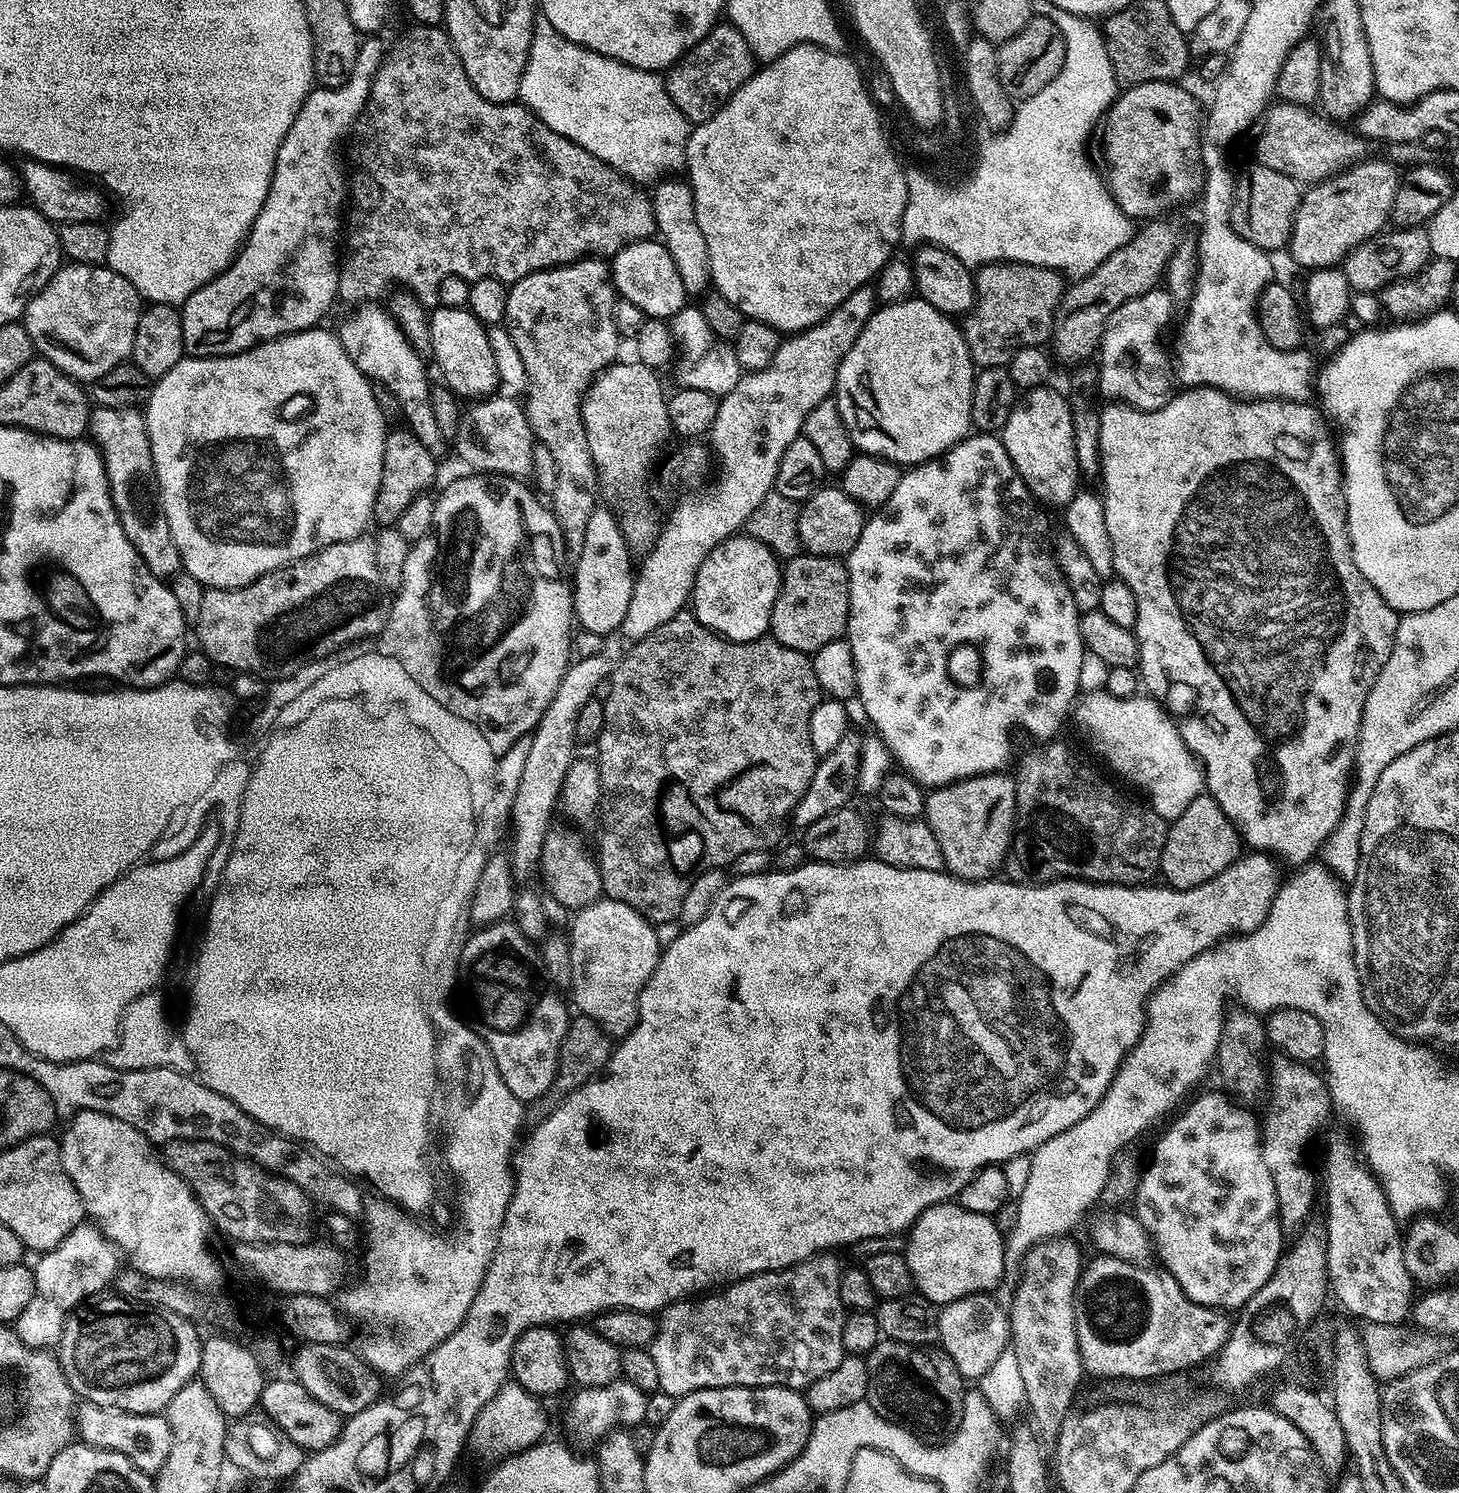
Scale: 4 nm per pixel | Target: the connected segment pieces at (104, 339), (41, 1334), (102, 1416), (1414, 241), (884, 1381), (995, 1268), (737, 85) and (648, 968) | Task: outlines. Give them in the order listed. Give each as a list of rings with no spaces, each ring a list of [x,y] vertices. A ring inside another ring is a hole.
[[[68,262],[25,304],[22,323],[43,359],[77,382],[91,382],[131,357],[141,311],[140,293],[122,274],[107,266]]]
[[[95,1223],[79,1224],[56,1248],[45,1252],[34,1264],[36,1289],[22,1314],[14,1322],[15,1331],[27,1348],[51,1349],[59,1345],[64,1320],[69,1312],[89,1298],[103,1293],[118,1271],[118,1252],[105,1240]],[[96,1292],[96,1293],[95,1293]],[[52,1344],[52,1345],[51,1345]]]
[[[86,1400],[75,1405],[74,1428],[83,1443],[91,1448],[121,1452],[134,1467],[151,1477],[162,1470],[166,1454],[170,1454],[172,1435],[164,1414],[134,1414],[117,1408],[103,1408]]]
[[[1423,227],[1405,228],[1385,231],[1383,234],[1373,236],[1366,243],[1360,244],[1348,255],[1348,259],[1344,261],[1342,267],[1353,293],[1376,294],[1387,288],[1390,282],[1423,272],[1431,259],[1433,259],[1432,247],[1427,231]]]
[[[887,1338],[881,1339],[875,1350],[868,1353],[868,1383],[867,1404],[874,1409],[882,1418],[886,1418],[889,1424],[902,1426],[915,1436],[927,1438],[932,1442],[943,1442],[955,1434],[962,1422],[964,1413],[964,1394],[966,1381],[960,1375],[958,1366],[939,1346],[921,1346],[918,1344],[907,1344]]]
[[[945,1202],[928,1208],[906,1232],[906,1243],[902,1253],[904,1261],[910,1266],[910,1274],[915,1291],[925,1296],[932,1304],[943,1306],[963,1296],[973,1296],[975,1292],[985,1294],[1006,1276],[1004,1270],[1005,1237],[995,1228],[993,1217],[974,1214],[970,1210]]]
[[[720,22],[667,69],[666,83],[674,106],[682,110],[689,122],[697,125],[710,119],[752,77],[753,71],[752,48],[742,33],[730,22]]]
[[[601,898],[595,904],[587,904],[575,913],[570,935],[570,966],[572,967],[572,987],[570,995],[579,1011],[589,1016],[601,1027],[609,1038],[623,1038],[632,1033],[636,1021],[640,1019],[640,995],[660,961],[660,948],[655,938],[653,925],[645,916],[639,916],[626,902]]]

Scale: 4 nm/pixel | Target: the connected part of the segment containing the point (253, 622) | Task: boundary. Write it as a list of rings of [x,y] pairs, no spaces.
[[[361,534],[346,542],[331,544],[325,548],[320,548],[317,552],[312,552],[306,558],[296,560],[288,564],[285,568],[279,568],[273,572],[268,572],[265,576],[260,576],[254,583],[246,585],[244,588],[210,588],[207,589],[202,598],[202,614],[194,621],[194,628],[200,631],[199,647],[212,659],[213,664],[230,666],[237,674],[241,672],[251,672],[252,675],[263,678],[271,682],[281,680],[283,676],[294,674],[302,666],[306,666],[315,660],[321,660],[327,656],[339,653],[339,648],[344,648],[347,644],[352,644],[355,640],[360,642],[374,638],[378,634],[379,628],[388,620],[388,609],[390,607],[390,589],[384,585],[382,574],[378,574],[378,561],[374,559],[375,539],[371,535]]]

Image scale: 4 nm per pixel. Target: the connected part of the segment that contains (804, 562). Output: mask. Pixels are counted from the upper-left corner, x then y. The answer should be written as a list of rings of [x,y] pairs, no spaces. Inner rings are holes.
[[[797,554],[782,568],[780,593],[774,602],[770,635],[799,652],[815,654],[819,648],[841,639],[848,631],[847,567],[835,556]]]

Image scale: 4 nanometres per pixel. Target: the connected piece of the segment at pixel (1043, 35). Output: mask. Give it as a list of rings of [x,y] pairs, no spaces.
[[[1037,15],[1014,38],[1010,38],[998,48],[1000,61],[998,62],[998,74],[1001,76],[1002,86],[1009,95],[1017,101],[1025,100],[1028,96],[1038,94],[1062,70],[1066,58],[1066,46],[1064,35],[1055,22],[1047,15]]]

